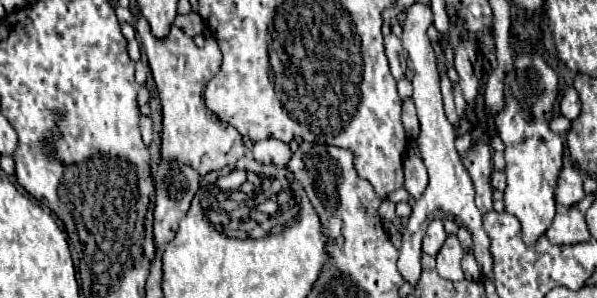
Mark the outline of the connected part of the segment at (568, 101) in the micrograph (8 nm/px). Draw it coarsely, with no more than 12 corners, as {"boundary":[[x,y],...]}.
{"boundary":[[574,87],[561,92],[560,112],[570,121],[581,112]]}

